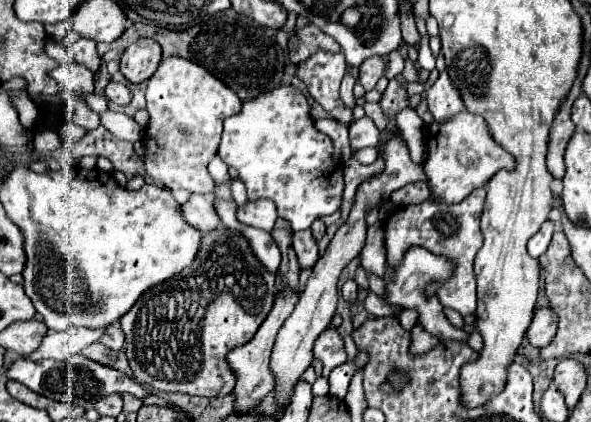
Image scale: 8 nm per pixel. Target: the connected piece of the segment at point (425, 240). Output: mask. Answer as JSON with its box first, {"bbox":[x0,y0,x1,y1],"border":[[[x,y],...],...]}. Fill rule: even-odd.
{"bbox":[384,188,486,316],"border":[[[478,188],[474,190],[466,200],[460,204],[446,204],[446,202],[434,202],[434,198],[428,198],[422,204],[414,206],[402,206],[398,214],[390,214],[386,218],[384,226],[384,242],[386,242],[386,254],[388,254],[388,266],[398,268],[402,264],[402,254],[410,246],[422,246],[430,250],[432,254],[444,256],[454,264],[454,272],[444,282],[434,282],[426,288],[426,298],[436,296],[442,306],[450,306],[462,316],[474,314],[476,310],[476,278],[474,278],[474,256],[482,248],[482,234],[480,234],[480,214],[484,206],[486,190]]]}

